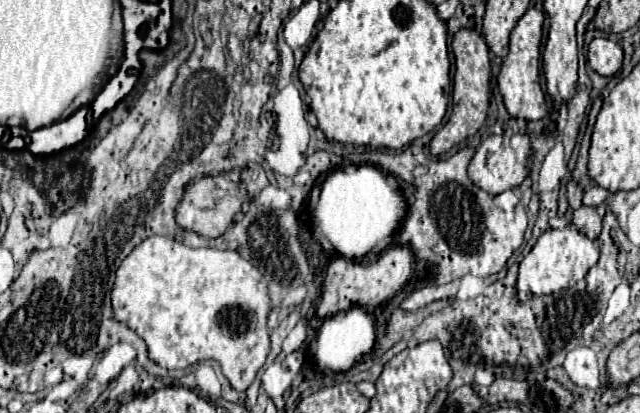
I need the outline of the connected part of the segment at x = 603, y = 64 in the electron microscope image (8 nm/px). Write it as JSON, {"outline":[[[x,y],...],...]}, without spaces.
{"outline":[[[593,38],[587,50],[589,66],[601,76],[613,76],[623,62],[623,50],[615,40]]]}

